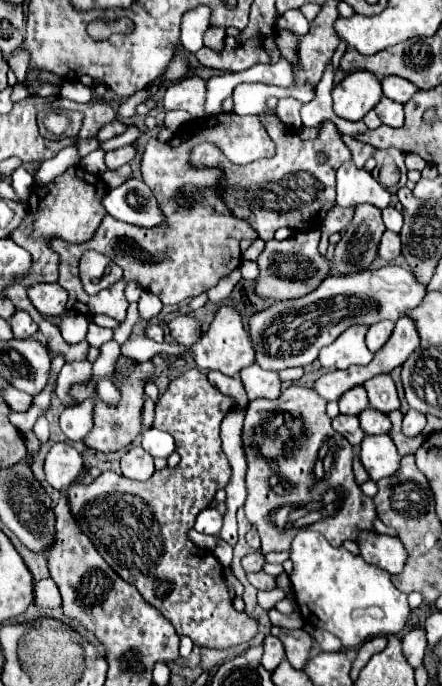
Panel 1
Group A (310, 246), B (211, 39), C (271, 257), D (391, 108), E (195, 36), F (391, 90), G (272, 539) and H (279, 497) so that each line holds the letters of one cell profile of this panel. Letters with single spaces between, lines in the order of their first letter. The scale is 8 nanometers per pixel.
A C
B
D
E
F
G H

